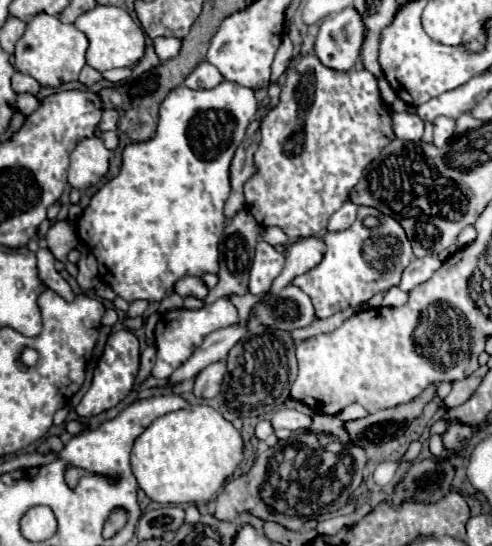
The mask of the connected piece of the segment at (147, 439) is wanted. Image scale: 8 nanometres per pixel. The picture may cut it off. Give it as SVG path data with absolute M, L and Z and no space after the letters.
M196 404L156 418L134 442L130 464L138 486L160 504L210 502L244 458L240 432L218 410Z

